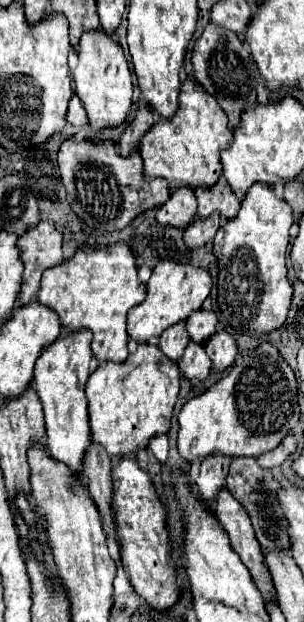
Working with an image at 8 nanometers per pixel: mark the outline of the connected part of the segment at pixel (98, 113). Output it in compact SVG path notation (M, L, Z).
M100 27L96 31L86 31L78 43L78 67L72 75L78 97L84 103L94 129L116 127L126 119L132 101L132 75L116 35L106 35Z

